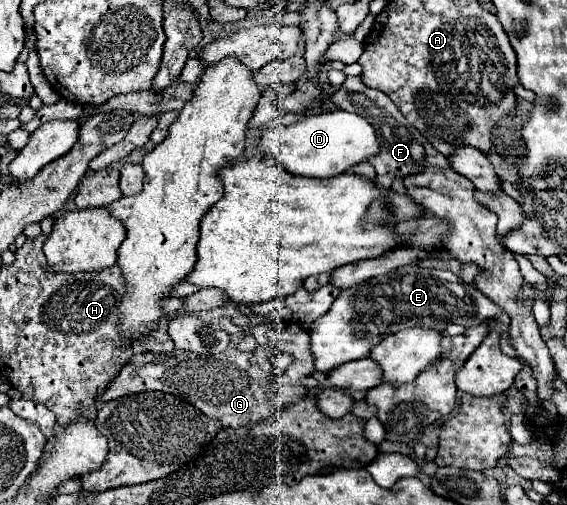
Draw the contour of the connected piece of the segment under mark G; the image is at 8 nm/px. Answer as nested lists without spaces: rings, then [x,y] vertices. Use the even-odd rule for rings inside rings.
[[[230,317],[214,319],[218,327],[230,333],[230,345],[224,353],[204,357],[188,351],[172,351],[166,355],[158,353],[138,353],[134,355],[120,371],[120,375],[110,383],[110,387],[100,395],[102,401],[112,401],[124,395],[142,393],[142,391],[164,391],[172,393],[196,409],[206,413],[212,419],[222,421],[224,427],[242,427],[254,425],[262,419],[274,415],[282,405],[288,405],[296,399],[302,399],[308,389],[300,387],[300,379],[308,377],[314,371],[314,357],[310,351],[310,335],[304,329],[272,329],[268,325],[250,327],[250,333],[256,337],[256,351],[242,353],[236,349],[236,343],[242,339],[242,329],[236,327]],[[280,353],[290,353],[294,361],[288,365],[284,373],[284,385],[272,385],[268,379],[272,377],[272,357]]]

